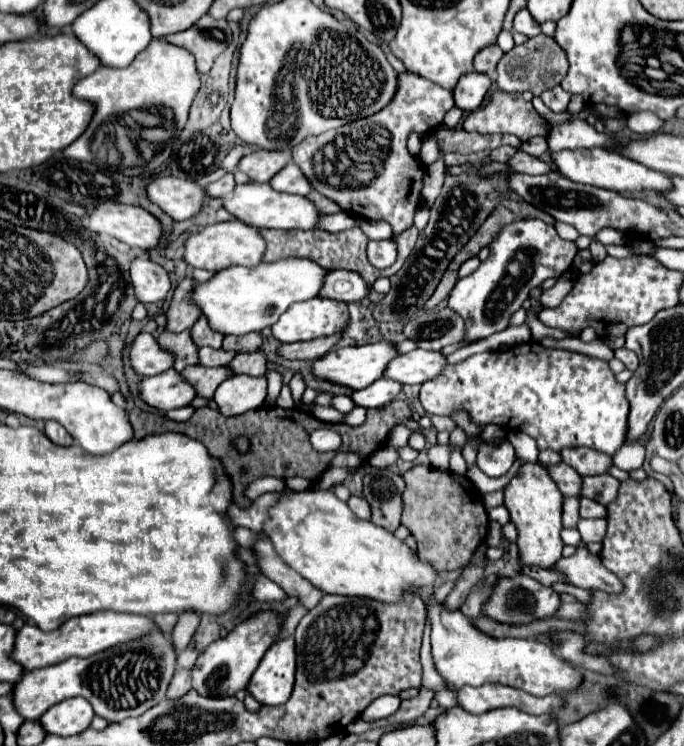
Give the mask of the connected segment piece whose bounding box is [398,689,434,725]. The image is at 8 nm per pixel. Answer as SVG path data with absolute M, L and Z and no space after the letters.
M420 689L418 697L408 699L408 701L402 701L402 703L400 703L400 709L398 709L398 723L400 723L400 725L406 725L406 723L412 723L414 719L422 717L422 715L426 713L426 709L430 707L432 697L434 697L432 691Z

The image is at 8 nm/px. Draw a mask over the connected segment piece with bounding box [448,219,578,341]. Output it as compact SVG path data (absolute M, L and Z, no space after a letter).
M524 219L506 225L490 243L490 257L468 277L458 279L450 293L448 305L468 321L468 341L484 339L508 327L510 315L522 307L532 287L542 285L550 277L560 277L570 269L578 247L558 237L552 225L540 219Z

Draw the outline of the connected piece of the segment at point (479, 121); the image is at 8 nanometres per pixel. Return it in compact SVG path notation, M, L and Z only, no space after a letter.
M494 91L484 107L472 111L464 119L466 131L478 131L478 133L512 133L520 137L522 141L528 141L530 137L548 133L548 123L536 113L532 103L524 101L520 93L506 93L506 91Z

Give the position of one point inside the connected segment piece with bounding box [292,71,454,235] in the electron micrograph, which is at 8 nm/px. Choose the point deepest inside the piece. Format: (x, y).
(367, 171)

